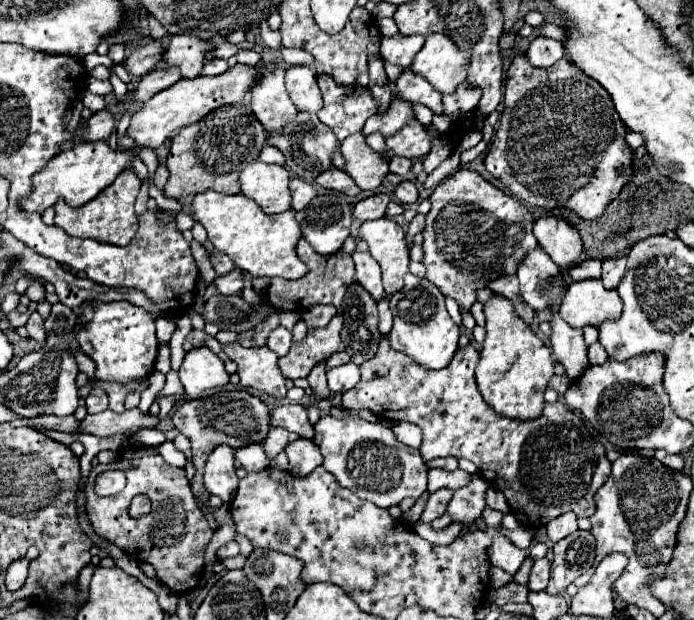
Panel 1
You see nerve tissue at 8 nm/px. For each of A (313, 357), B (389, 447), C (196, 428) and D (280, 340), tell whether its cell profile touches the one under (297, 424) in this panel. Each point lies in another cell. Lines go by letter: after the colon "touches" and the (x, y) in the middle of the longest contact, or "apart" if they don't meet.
A: apart
B: touches (314, 432)
C: touches (270, 418)
D: apart

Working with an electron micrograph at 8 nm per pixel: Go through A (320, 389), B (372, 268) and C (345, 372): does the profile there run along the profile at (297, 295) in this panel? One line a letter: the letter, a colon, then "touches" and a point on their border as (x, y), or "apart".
A: apart
B: touches (354, 266)
C: apart

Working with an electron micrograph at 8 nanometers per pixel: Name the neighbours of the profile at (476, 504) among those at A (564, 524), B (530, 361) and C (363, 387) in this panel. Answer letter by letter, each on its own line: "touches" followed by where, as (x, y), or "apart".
A: apart
B: apart
C: touches (484, 478)

